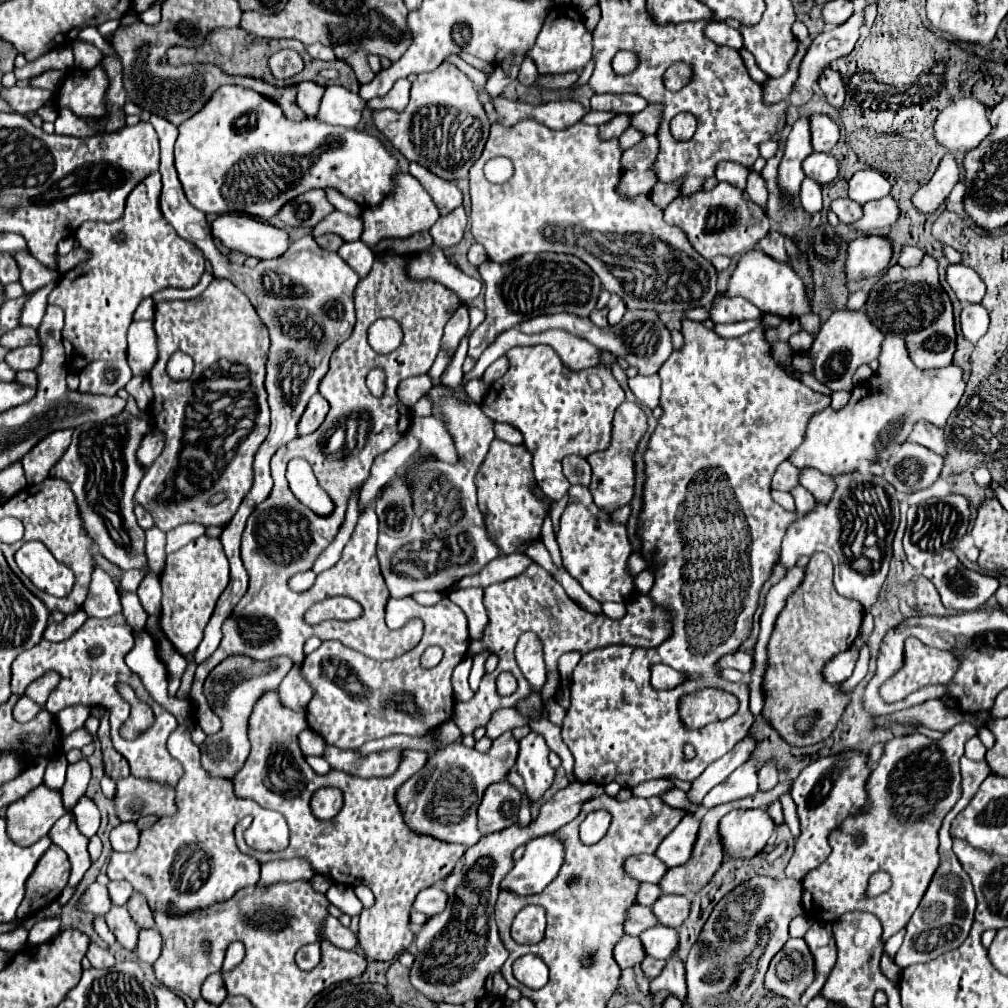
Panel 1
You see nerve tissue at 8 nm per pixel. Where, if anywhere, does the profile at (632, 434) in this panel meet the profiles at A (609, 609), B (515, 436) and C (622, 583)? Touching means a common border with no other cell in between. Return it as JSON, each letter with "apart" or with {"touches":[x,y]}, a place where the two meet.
{"A":"apart","B":"apart","C":{"touches":[595,503]}}

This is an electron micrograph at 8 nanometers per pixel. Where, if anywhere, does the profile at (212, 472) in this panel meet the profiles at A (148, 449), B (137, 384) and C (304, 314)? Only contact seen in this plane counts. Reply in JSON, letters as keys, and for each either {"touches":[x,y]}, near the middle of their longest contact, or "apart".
{"A":{"touches":[164,445]},"B":{"touches":[151,388]},"C":{"touches":[264,385]}}

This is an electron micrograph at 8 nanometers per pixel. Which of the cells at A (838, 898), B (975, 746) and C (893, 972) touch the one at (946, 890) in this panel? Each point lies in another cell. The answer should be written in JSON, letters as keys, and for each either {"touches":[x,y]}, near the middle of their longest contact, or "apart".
{"A":{"touches":[937,851]},"B":{"touches":[973,759]},"C":{"touches":[892,959]}}

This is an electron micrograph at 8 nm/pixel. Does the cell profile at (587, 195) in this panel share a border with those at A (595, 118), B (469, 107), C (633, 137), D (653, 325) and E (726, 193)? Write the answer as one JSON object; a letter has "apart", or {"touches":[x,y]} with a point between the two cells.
{"A":{"touches":[589,124]},"B":{"touches":[482,150]},"C":{"touches":[620,144]},"D":{"touches":[644,309]},"E":{"touches":[685,234]}}

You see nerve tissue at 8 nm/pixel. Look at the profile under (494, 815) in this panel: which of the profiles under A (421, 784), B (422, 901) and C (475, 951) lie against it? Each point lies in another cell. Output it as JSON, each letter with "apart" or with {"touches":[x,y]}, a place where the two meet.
{"A":{"touches":[479,805]},"B":"apart","C":{"touches":[500,830]}}

